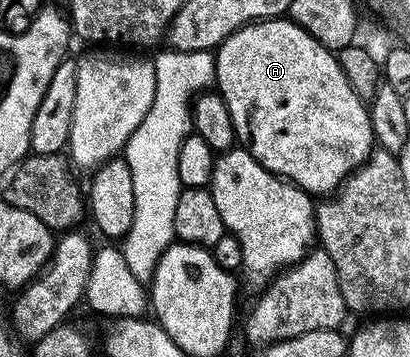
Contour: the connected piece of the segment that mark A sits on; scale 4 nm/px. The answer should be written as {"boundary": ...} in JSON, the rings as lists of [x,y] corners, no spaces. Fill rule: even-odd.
{"boundary":[[[274,19],[272,21],[258,21],[241,29],[235,35],[231,35],[215,53],[215,64],[217,67],[216,88],[221,97],[227,103],[231,111],[231,119],[235,123],[237,140],[267,171],[287,181],[292,181],[299,189],[314,198],[321,199],[326,195],[333,195],[338,192],[343,184],[357,170],[363,168],[375,152],[375,140],[373,136],[372,119],[370,117],[370,106],[355,95],[347,75],[343,75],[343,67],[340,60],[329,49],[325,49],[307,31],[303,31],[294,21],[288,19]]]}

